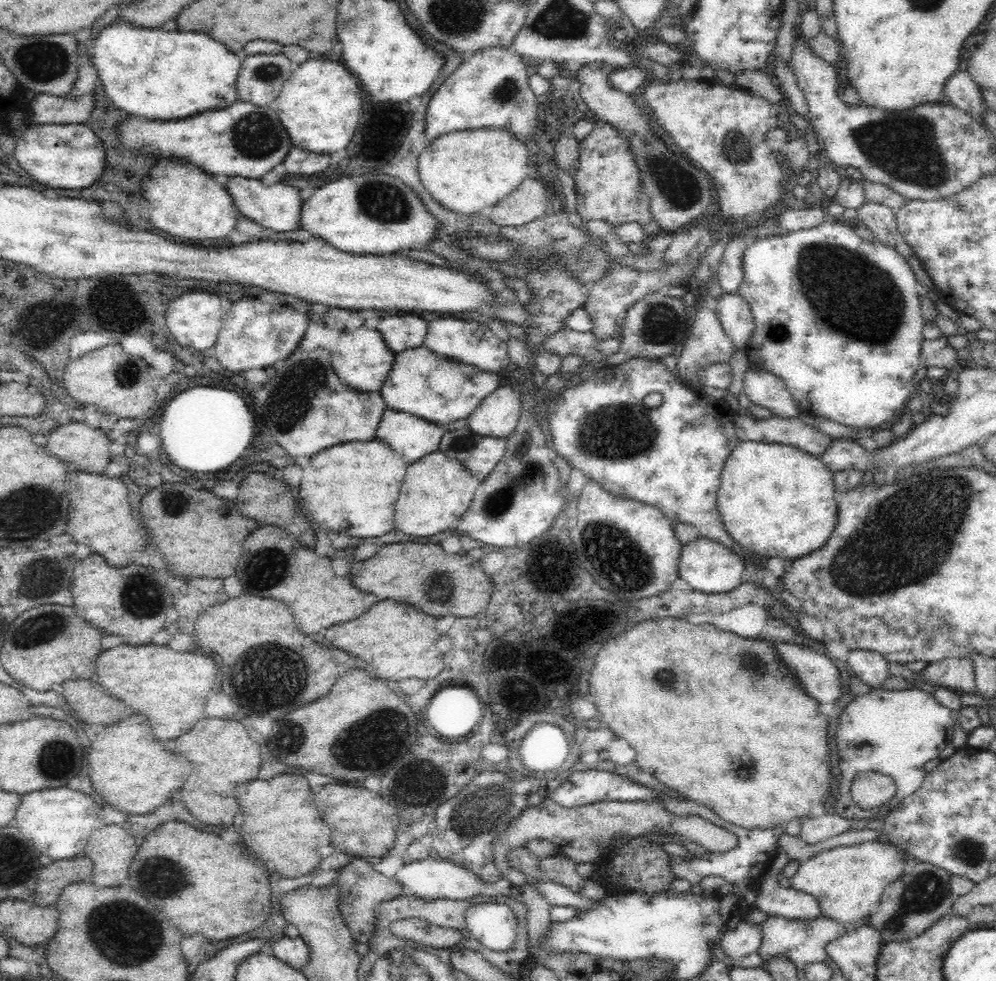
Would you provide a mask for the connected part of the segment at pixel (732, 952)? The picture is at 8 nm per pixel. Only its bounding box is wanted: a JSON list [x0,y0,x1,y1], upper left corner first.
[720,919,762,960]

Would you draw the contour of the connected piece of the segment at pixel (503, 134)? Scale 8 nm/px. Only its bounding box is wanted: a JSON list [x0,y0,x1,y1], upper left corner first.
[418,128,530,214]

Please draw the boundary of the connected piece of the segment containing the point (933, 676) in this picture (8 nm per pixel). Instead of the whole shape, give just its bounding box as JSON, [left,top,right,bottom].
[920,657,977,695]

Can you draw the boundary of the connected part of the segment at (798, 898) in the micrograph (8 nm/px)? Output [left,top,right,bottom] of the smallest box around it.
[755,850,820,919]

